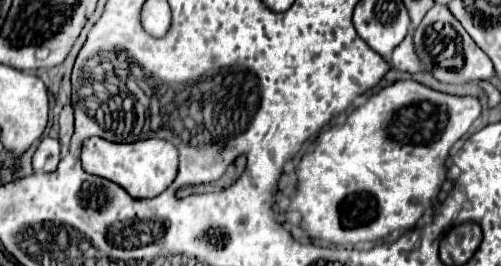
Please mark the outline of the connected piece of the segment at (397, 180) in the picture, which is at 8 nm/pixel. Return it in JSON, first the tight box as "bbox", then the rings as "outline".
{"bbox":[287,79,481,245],"outline":[[[401,79],[395,81],[393,85],[387,85],[383,89],[379,89],[377,93],[373,93],[363,105],[355,107],[343,125],[331,125],[329,129],[321,131],[315,139],[315,147],[311,153],[305,153],[299,161],[299,165],[295,167],[297,173],[297,187],[295,187],[295,195],[291,197],[289,209],[287,211],[299,211],[301,213],[301,229],[311,237],[311,239],[323,239],[327,243],[335,243],[335,245],[345,245],[345,243],[359,243],[359,241],[379,241],[383,237],[387,237],[393,231],[403,231],[403,229],[413,229],[415,223],[419,221],[419,217],[431,209],[433,199],[439,193],[439,185],[445,181],[445,161],[447,161],[447,151],[449,147],[453,147],[471,127],[471,123],[479,117],[481,113],[481,103],[475,97],[455,97],[455,95],[447,95],[447,93],[439,93],[433,91],[413,79]]]}

